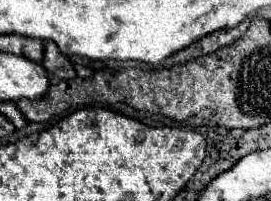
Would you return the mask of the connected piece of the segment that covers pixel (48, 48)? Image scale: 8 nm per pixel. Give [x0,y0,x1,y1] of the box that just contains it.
[41,43,75,79]

